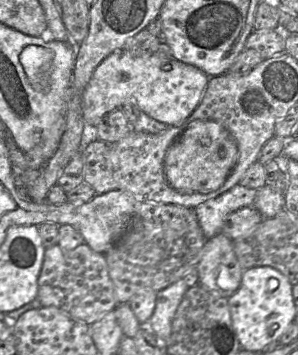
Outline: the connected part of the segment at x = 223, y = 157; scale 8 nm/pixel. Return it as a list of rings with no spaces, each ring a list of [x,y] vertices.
[[[194,120],[167,150],[164,175],[168,184],[179,192],[209,193],[226,181],[238,156],[237,141],[224,126],[213,120]]]

